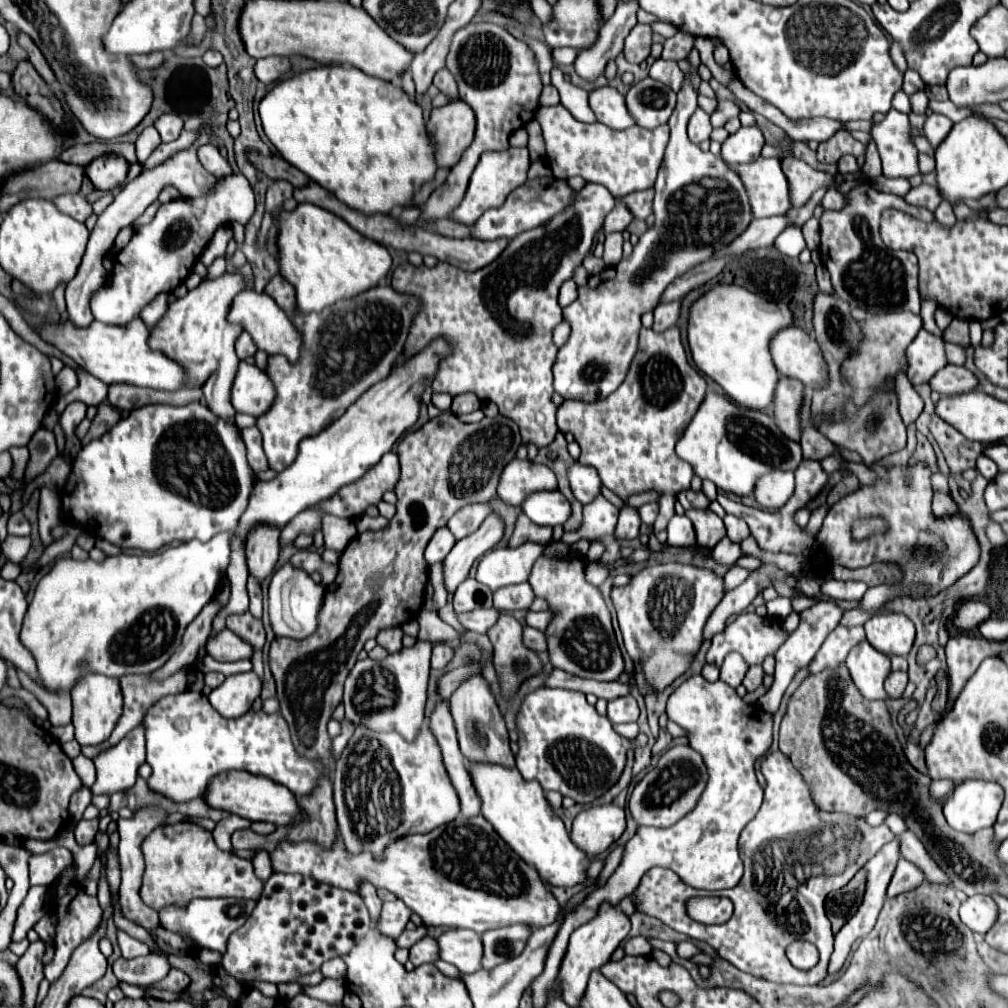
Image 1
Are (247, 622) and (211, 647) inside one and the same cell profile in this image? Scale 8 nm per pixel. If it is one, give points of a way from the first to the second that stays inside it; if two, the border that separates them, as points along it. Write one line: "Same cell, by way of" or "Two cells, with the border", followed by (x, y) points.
Two cells, with the border (226, 627), (229, 628), (232, 632), (238, 634), (240, 638), (243, 638), (244, 640), (250, 642), (250, 644), (253, 644), (254, 648)

